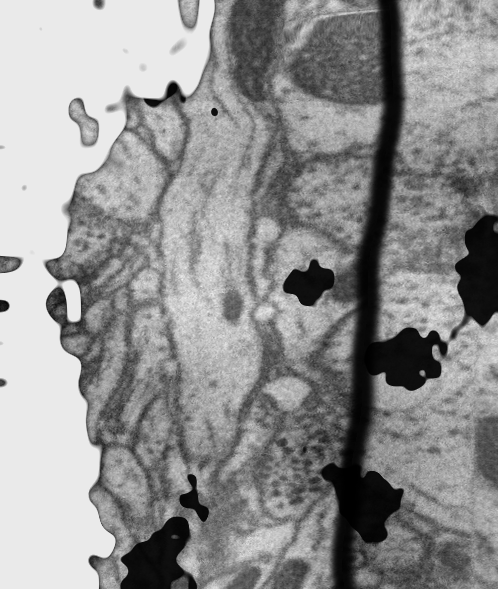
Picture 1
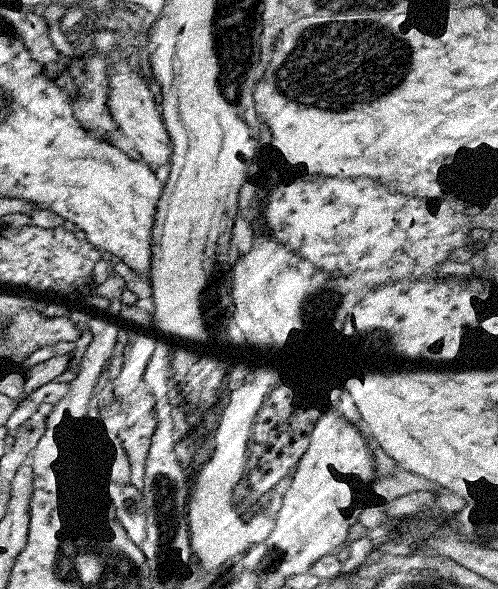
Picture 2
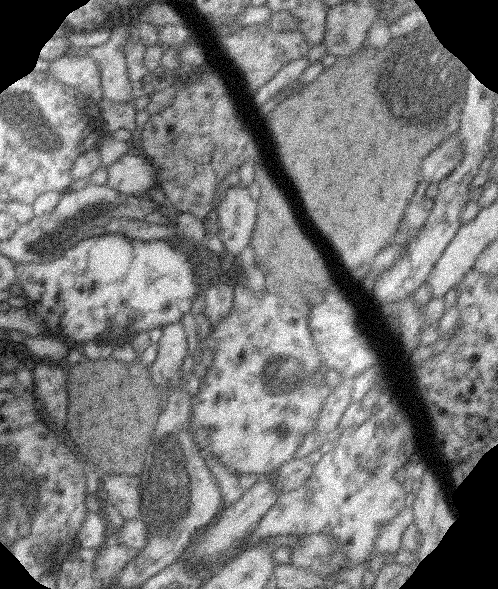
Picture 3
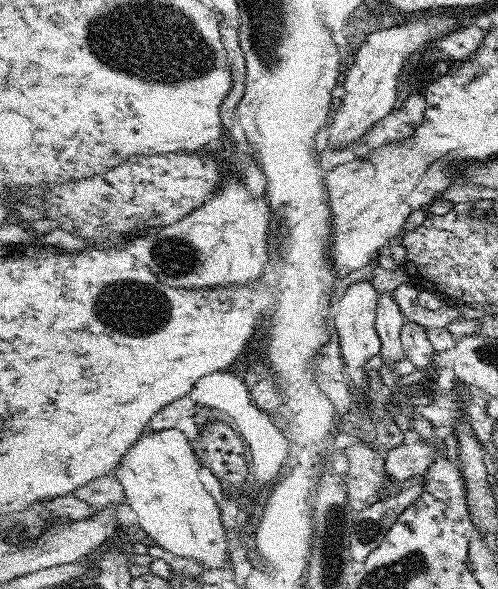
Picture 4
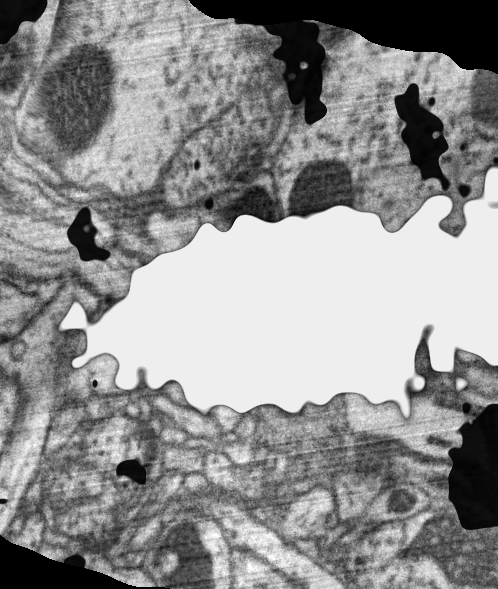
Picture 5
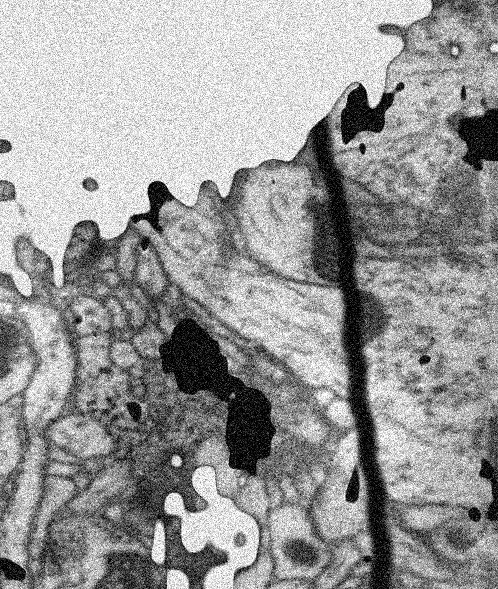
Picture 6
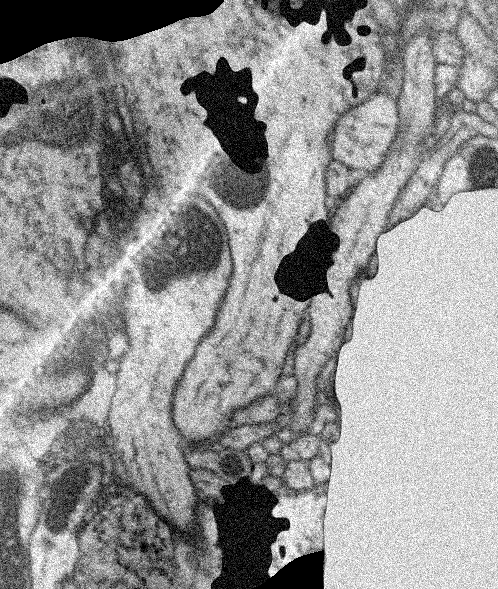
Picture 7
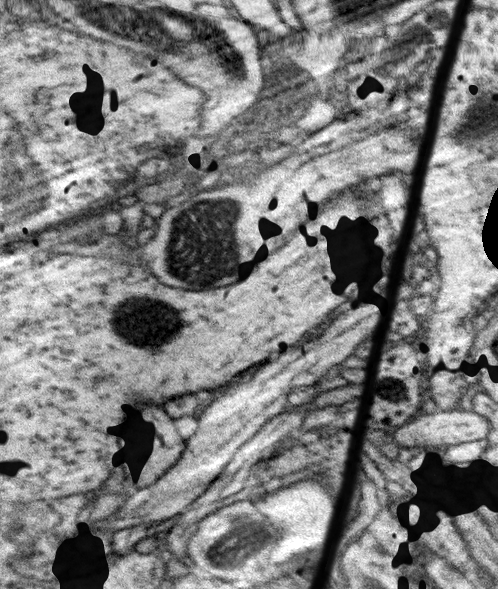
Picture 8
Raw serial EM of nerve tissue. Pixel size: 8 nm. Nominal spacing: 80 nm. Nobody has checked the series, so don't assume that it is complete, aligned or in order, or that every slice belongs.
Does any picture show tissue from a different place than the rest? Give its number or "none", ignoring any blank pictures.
3

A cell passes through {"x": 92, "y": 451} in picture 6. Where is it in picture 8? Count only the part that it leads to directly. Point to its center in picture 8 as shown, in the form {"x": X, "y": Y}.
{"x": 446, "y": 429}

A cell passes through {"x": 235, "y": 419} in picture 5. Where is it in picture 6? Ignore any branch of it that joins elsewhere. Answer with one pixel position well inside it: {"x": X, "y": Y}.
{"x": 148, "y": 272}

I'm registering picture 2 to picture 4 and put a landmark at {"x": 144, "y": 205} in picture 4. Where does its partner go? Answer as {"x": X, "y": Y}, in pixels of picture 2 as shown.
{"x": 351, "y": 238}

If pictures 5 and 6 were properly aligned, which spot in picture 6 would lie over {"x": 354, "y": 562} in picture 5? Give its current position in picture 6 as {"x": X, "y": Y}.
{"x": 65, "y": 504}

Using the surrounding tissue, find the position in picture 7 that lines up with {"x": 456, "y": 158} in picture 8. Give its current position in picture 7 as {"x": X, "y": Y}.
{"x": 207, "y": 542}

